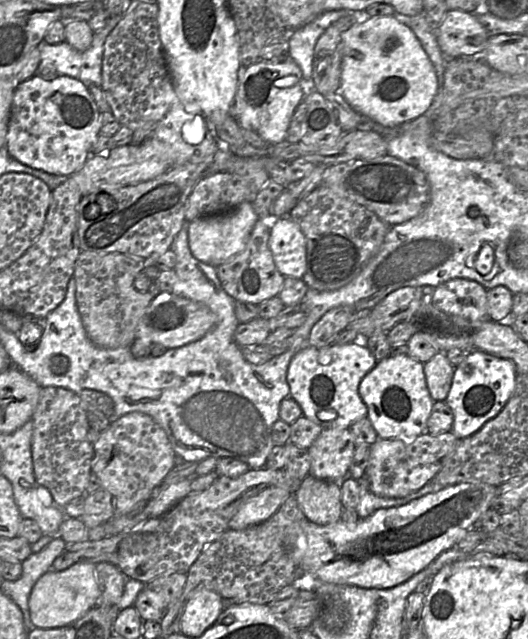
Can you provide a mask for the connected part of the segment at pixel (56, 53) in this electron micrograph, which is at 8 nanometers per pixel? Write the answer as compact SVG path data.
M123 16L112 17L114 19L103 29L94 32L90 47L83 52L75 50L65 41L56 45L42 41L36 47L40 51L40 64L36 75L43 69L51 69L56 71L58 76L80 80L86 87L91 85L100 87L104 42Z

